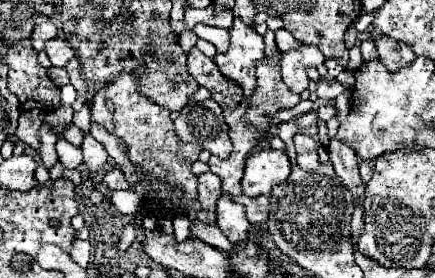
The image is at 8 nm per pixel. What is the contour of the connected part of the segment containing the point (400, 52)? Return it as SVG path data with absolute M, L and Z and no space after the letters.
M379 38L375 40L375 46L379 50L381 62L387 66L387 70L399 70L413 62L415 54L409 50L409 46L401 46L401 42L393 42L391 38Z

